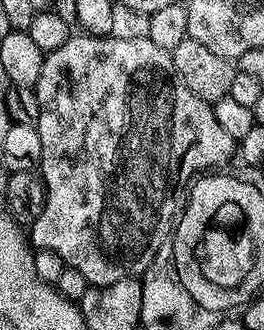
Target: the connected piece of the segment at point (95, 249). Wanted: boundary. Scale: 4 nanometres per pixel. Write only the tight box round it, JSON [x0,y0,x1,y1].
[31,35,235,286]

